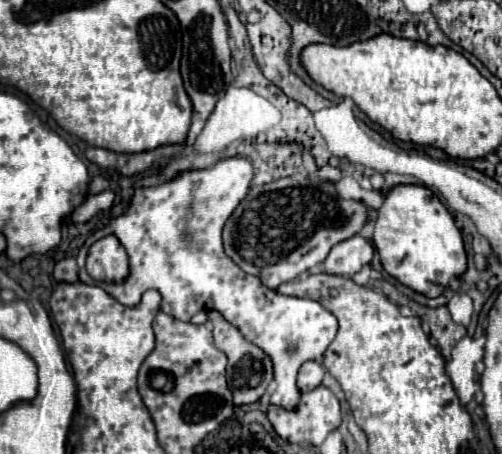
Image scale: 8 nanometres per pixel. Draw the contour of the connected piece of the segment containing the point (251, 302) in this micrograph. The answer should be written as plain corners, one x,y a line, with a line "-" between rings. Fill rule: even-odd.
229,157
229,159
223,159
223,161
215,163
211,169
185,171
181,177
173,179
171,183
137,189
129,211
125,215
113,219
111,225
107,225
103,229
103,233
97,233
93,237
93,239
101,239
105,235
115,235
119,239
119,243
125,247
125,251
129,255
129,275
127,275
127,279
121,281
121,283
113,283
113,285
103,283
103,281
95,281
85,269
85,253
87,253
89,245
85,245
81,249
81,253
77,255
79,279
87,285
97,283
99,287
103,287
107,293
111,293
119,303
123,303
127,307
137,305
139,297
147,289
157,289
163,297
161,311
175,317
175,319
181,319
181,321
189,321
199,311
211,311
211,309
219,311
231,325
235,325
243,333
245,339
259,345
271,357
273,369
275,369
275,381
277,381
277,391
271,395
271,403
281,405
285,409
293,409
299,401
299,389
295,385
297,371
305,361
311,361
311,359
317,361
317,359
323,357
329,343
335,339
337,319
319,301
287,297
287,295
279,295
279,293
267,289
259,281
259,277
243,273
225,255
223,243
221,243
221,229
223,229
227,217
235,211
235,205
239,205
239,201
247,195
251,175
253,175
253,167
247,159
-
291,341
297,345
295,355
287,353
287,345

